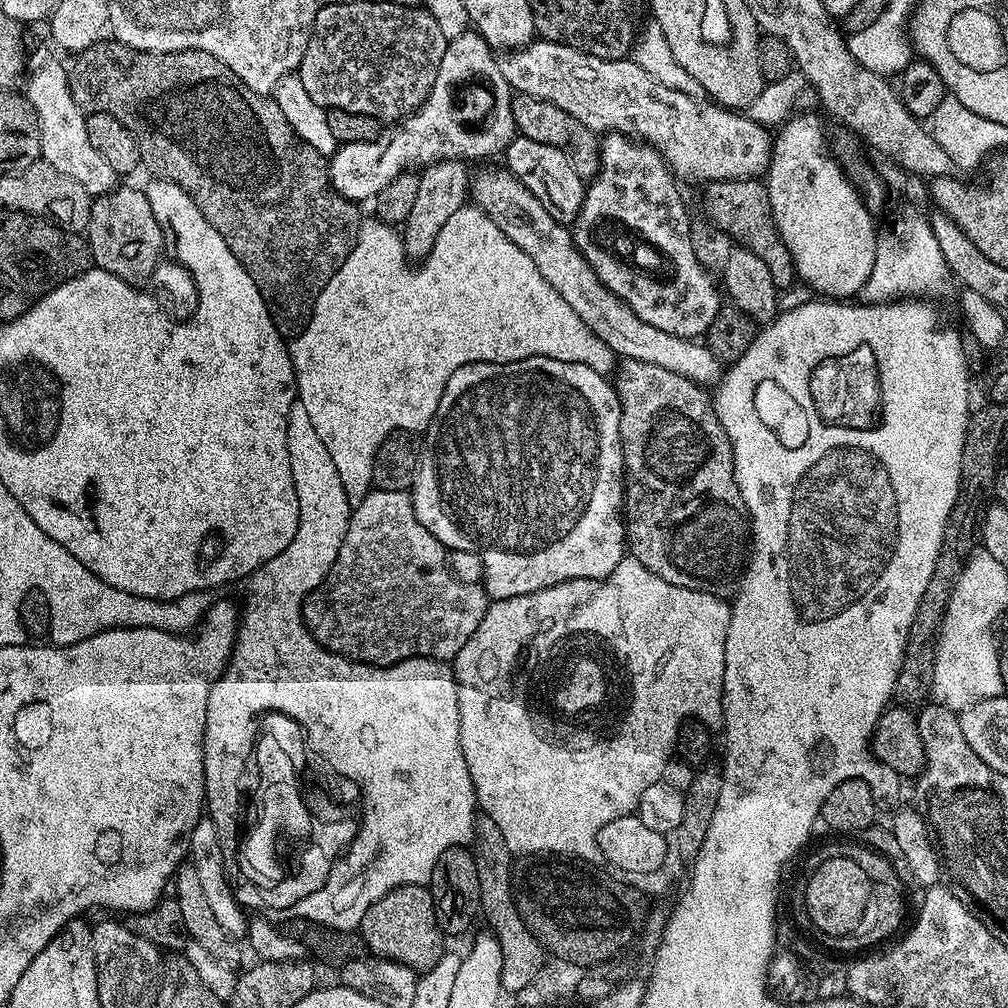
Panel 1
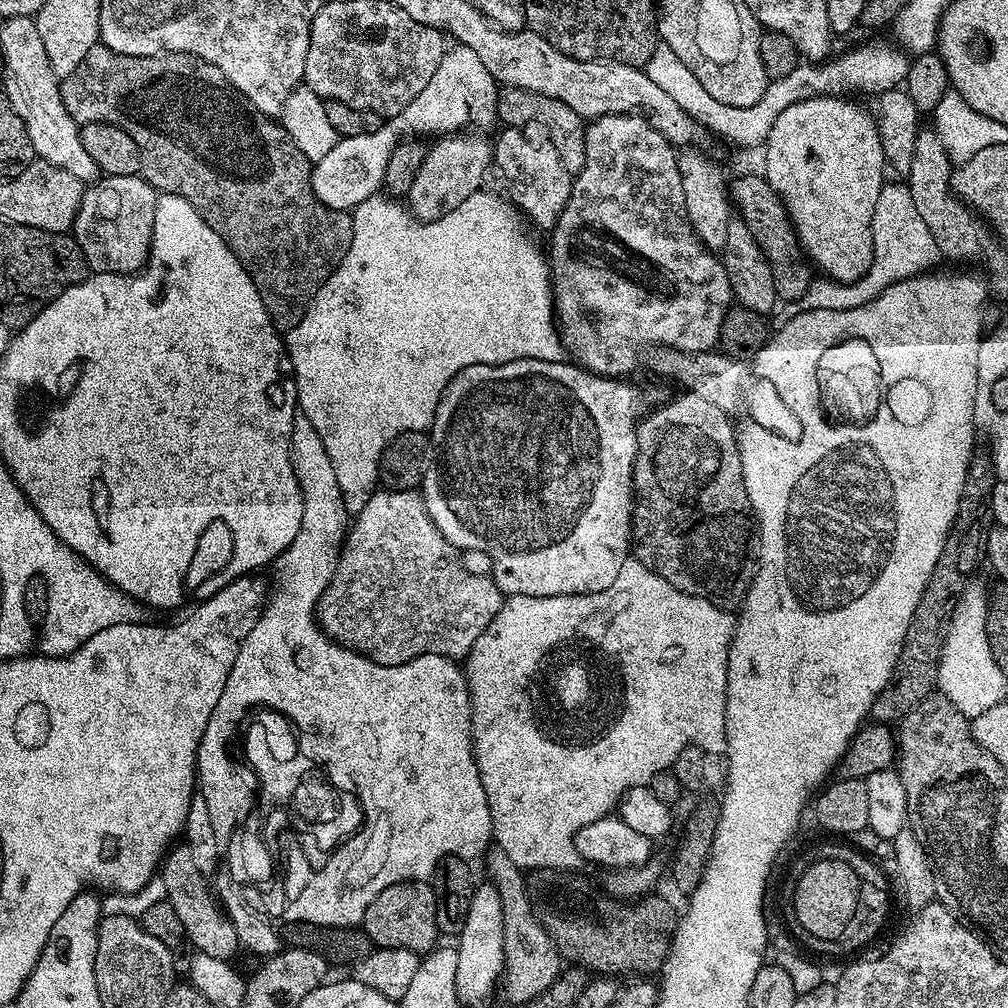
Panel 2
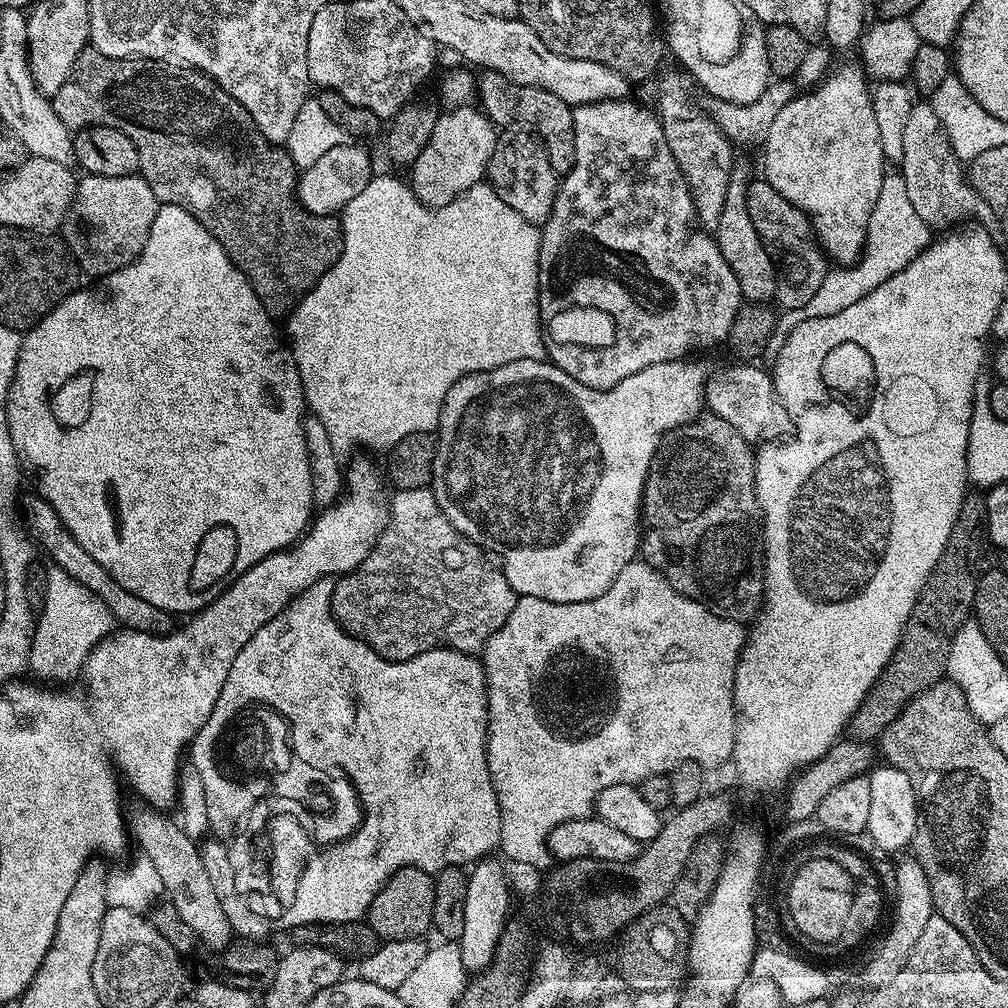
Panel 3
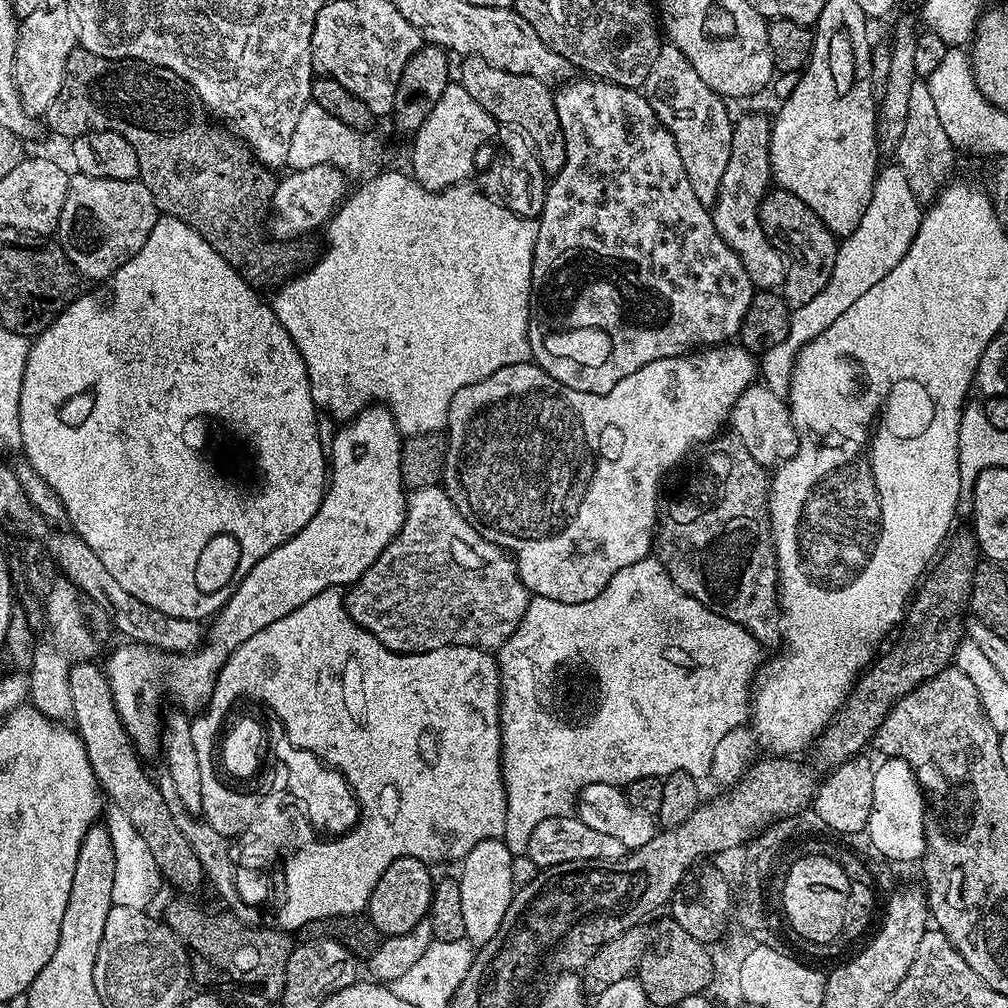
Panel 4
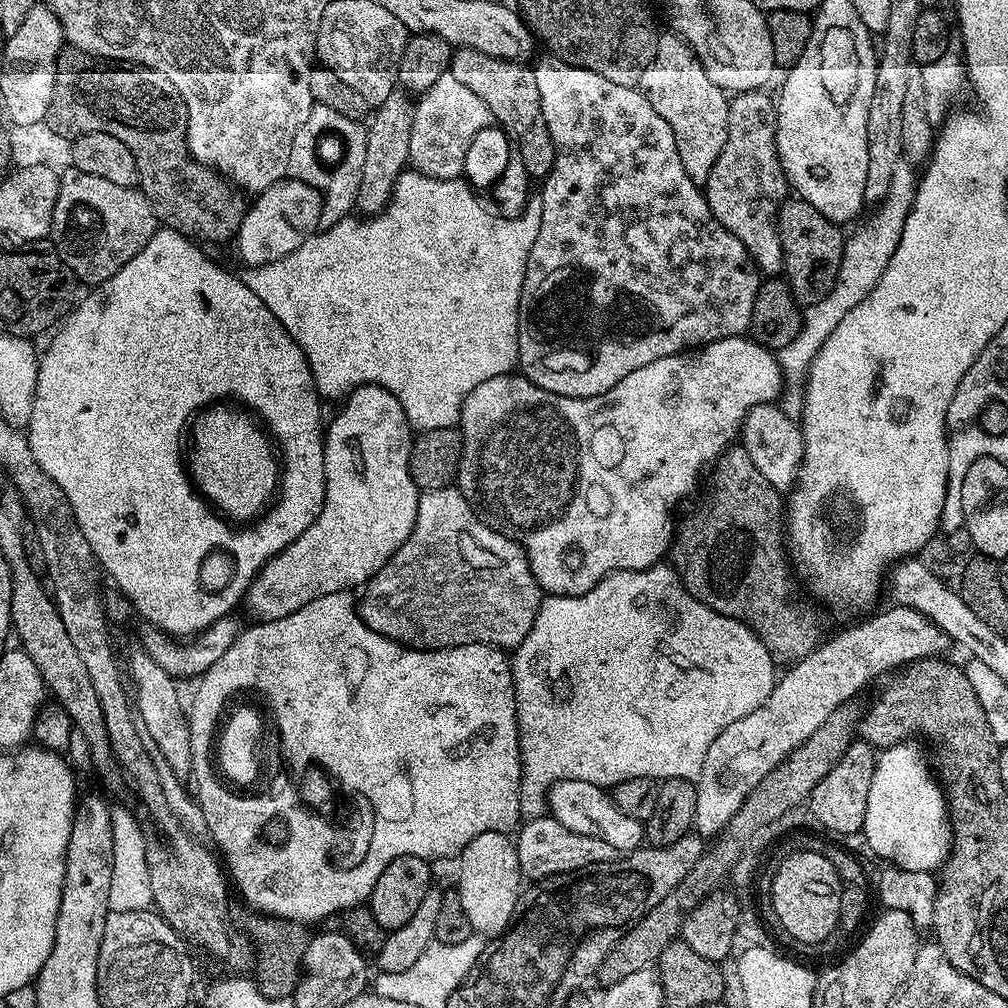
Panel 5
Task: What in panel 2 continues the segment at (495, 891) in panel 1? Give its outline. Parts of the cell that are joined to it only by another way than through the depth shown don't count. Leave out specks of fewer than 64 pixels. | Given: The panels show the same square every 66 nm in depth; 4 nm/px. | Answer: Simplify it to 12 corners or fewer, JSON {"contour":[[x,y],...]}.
{"contour":[[489,847],[502,904],[502,990],[527,1005],[560,976],[525,873]]}

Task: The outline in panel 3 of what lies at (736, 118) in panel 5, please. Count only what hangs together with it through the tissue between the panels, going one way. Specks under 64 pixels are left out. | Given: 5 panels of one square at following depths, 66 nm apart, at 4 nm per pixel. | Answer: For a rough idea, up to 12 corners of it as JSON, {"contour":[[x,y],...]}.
{"contour":[[733,167],[714,235],[741,297],[776,299],[776,267],[746,198],[747,170]]}

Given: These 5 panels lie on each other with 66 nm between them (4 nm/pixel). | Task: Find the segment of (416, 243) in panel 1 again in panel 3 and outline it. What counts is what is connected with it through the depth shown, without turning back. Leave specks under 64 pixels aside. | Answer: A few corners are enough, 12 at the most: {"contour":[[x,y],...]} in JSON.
{"contour":[[479,107],[437,115],[410,165],[428,208],[485,179],[498,135]]}

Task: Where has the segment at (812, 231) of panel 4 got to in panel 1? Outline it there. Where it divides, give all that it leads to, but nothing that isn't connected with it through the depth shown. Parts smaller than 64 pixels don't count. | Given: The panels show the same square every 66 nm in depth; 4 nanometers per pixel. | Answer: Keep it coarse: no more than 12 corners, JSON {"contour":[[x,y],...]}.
{"contour":[[712,182],[704,208],[751,248],[778,290],[797,283],[767,187]]}

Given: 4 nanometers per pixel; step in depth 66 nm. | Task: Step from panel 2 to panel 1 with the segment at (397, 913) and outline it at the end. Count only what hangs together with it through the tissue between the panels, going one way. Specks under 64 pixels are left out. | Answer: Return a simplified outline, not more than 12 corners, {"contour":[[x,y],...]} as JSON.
{"contour":[[398,886],[366,910],[371,955],[431,970],[446,951],[431,887]]}

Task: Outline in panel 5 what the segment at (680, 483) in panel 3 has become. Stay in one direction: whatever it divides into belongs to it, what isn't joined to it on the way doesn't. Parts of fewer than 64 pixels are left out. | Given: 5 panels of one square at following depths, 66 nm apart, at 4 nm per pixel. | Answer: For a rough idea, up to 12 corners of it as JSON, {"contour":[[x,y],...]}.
{"contour":[[743,446],[670,549],[684,589],[777,665],[821,643],[785,501]]}

